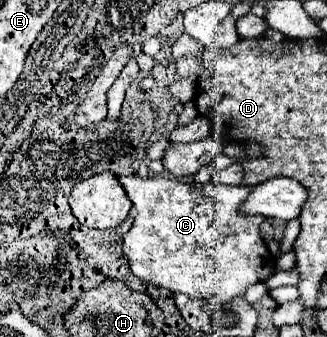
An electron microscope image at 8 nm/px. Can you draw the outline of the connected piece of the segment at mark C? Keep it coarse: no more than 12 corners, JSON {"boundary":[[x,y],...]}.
{"boundary":[[118,176],[130,270],[216,304],[272,276],[252,186]]}

